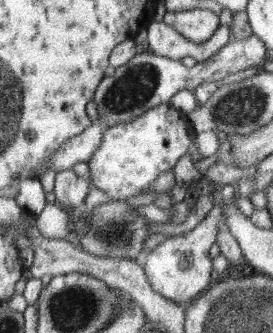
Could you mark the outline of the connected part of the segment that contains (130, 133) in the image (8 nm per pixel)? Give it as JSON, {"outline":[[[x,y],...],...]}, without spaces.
{"outline":[[[170,103],[151,107],[134,119],[109,126],[102,136],[102,144],[87,162],[87,179],[92,187],[104,191],[106,195],[119,200],[138,195],[148,189],[152,181],[164,171],[173,171],[181,157],[189,152],[191,136],[186,133],[186,123]]]}

